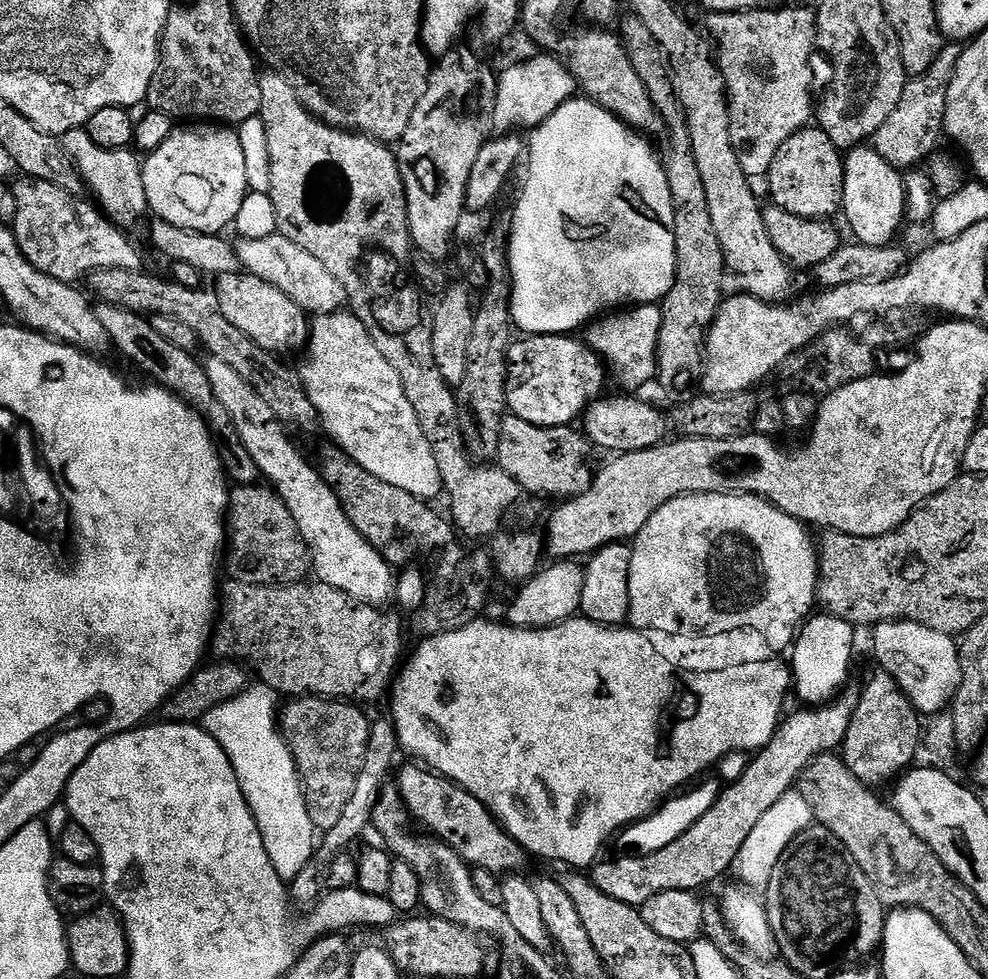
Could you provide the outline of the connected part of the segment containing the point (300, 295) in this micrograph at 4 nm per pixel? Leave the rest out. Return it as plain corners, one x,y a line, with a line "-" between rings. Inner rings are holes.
282,235
267,236
266,238
243,238
235,241
236,253
240,266
250,276
262,278
262,282
270,282
270,286
278,286
286,298
290,298
300,308
309,314
338,312
345,307
346,297
344,287
322,266
314,254
302,250
302,246
294,246
290,238

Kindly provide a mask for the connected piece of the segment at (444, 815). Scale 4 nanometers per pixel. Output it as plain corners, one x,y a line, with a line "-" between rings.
412,762
409,765
409,768
400,772
400,797
408,807
409,817
417,825
420,823
425,833
443,844
449,844
473,869
485,868
487,872
497,874
516,874
521,871
519,868
530,860
529,853
501,828
499,819
481,800
419,763

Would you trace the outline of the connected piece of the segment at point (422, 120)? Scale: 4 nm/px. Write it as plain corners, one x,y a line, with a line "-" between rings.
464,52
461,56
457,54
449,54
439,61
440,68
433,67
428,77
428,89
426,94
422,94
422,98
418,102
418,106
414,106
414,114
410,117
410,126
406,126
406,134
402,134
402,138
395,145
396,161
400,163
400,173
402,174
402,182
404,183
405,200
408,203
408,236
413,240
415,251
425,252
434,261
443,261
443,256
452,248
452,235
456,232
456,227
460,224
460,219
466,216
464,203
466,202
466,186
470,182
470,169
474,167
475,160
478,159
478,150
482,150
482,146
493,135
492,119
494,118
494,110
496,109
496,81
497,73
491,72
486,65
480,64
480,60
470,53

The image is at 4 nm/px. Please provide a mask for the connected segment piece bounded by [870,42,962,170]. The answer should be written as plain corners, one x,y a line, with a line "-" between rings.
945,43
934,58
934,62
930,62
930,70
926,70
926,74
921,76
911,77
905,83
902,98
898,98
898,106
894,106
890,118
886,118
882,126
878,126
875,136
870,141
871,147
875,148
878,154
882,154
882,158
886,158
886,162
890,162
895,168
915,169
923,165
941,147
940,136
942,140
946,98
950,90
950,82
958,71
958,58
961,51
959,43

